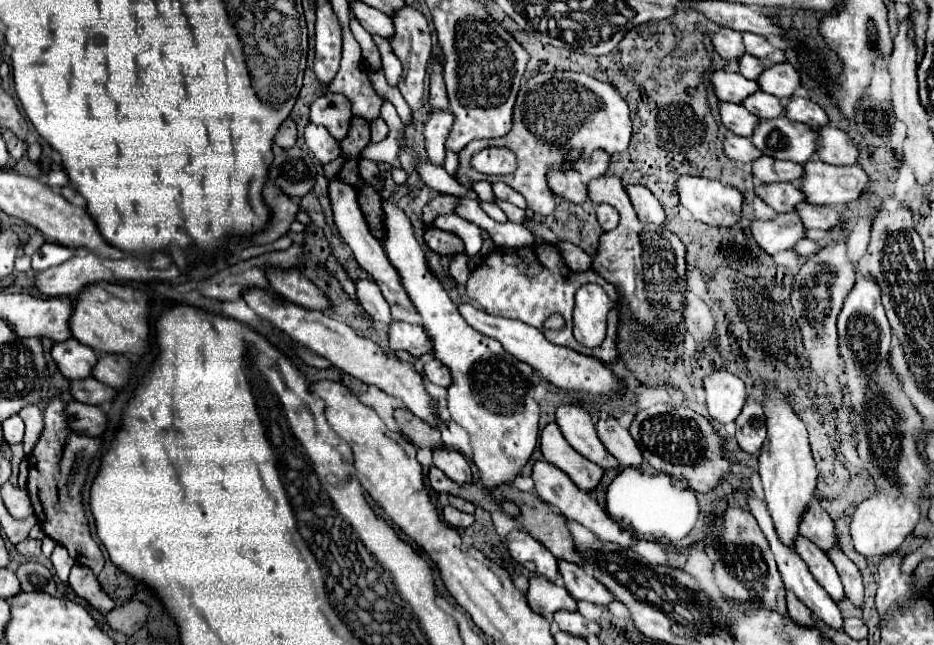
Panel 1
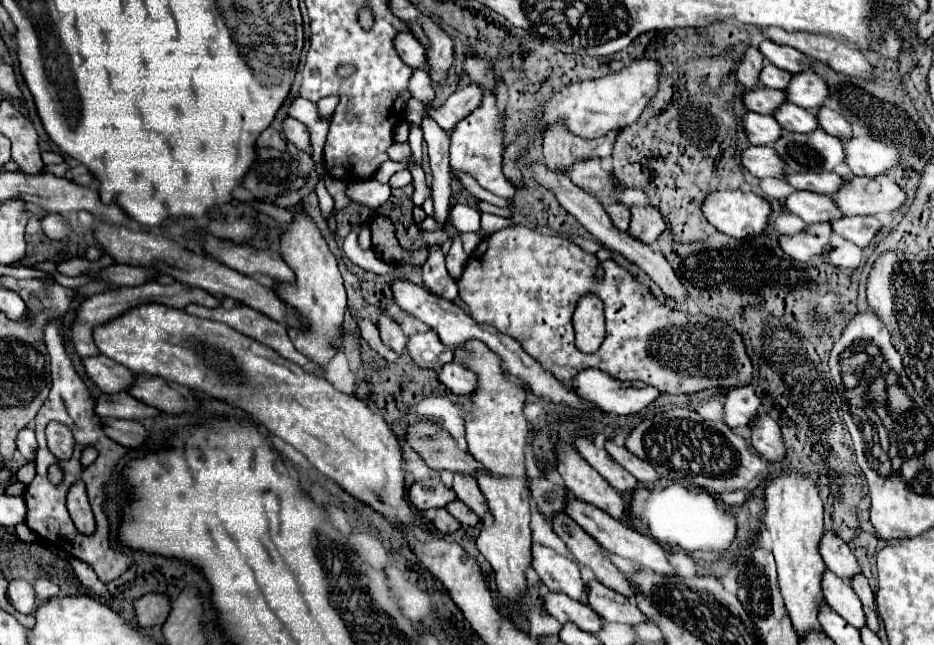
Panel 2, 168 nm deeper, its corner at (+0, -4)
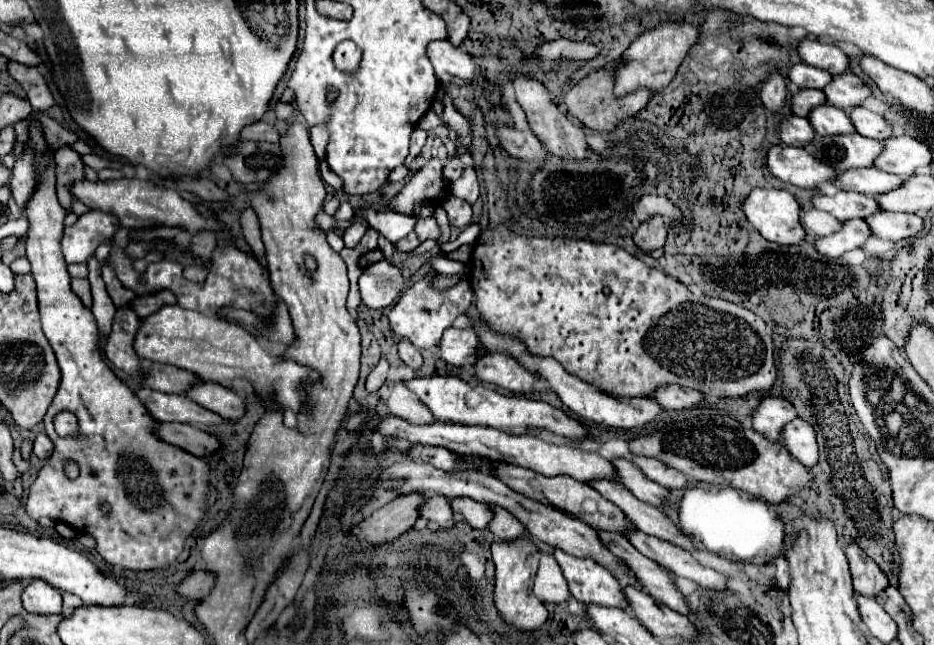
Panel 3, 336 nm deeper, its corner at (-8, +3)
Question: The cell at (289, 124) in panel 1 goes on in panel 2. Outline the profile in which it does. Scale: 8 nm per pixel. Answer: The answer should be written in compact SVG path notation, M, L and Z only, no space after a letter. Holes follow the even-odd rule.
M272 127L264 129L264 131L260 133L260 137L258 137L256 143L258 143L258 147L274 147L274 149L282 149L282 151L286 151L286 143L284 143L284 139L282 139L280 133L274 131Z

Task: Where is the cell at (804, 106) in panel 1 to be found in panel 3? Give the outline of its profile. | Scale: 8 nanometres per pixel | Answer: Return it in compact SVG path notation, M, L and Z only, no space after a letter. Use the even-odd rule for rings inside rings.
M852 108L848 112L848 118L852 120L854 128L858 134L866 136L866 138L876 138L876 140L886 140L890 136L890 128L886 124L886 120L866 108Z

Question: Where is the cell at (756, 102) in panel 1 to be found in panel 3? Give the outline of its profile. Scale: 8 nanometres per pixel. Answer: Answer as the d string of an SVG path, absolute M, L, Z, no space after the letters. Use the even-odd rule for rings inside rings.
M830 104L816 106L816 110L812 110L808 120L810 120L814 132L820 134L820 136L854 132L854 126L852 126L850 118L846 116L846 112L840 110L840 108L834 108Z

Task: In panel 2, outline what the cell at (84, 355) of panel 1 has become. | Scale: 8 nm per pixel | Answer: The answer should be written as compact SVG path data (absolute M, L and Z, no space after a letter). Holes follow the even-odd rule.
M98 355L98 357L86 357L84 359L84 367L88 377L100 387L100 391L104 393L120 393L120 391L128 391L136 379L136 375L126 369L124 365Z

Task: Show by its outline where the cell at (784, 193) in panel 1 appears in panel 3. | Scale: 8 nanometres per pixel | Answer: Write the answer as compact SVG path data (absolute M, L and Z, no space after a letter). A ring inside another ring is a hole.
M836 192L834 196L816 194L812 196L812 204L818 210L832 214L838 220L852 220L852 218L866 218L874 212L880 212L874 198L868 198L858 192Z

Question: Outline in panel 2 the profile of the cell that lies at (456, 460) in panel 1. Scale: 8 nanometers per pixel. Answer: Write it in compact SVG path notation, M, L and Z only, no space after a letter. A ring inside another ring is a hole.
M454 475L454 485L452 489L456 491L456 499L460 499L462 503L466 503L482 521L488 521L490 519L490 509L488 509L488 503L476 483L474 477L460 477L460 475Z

